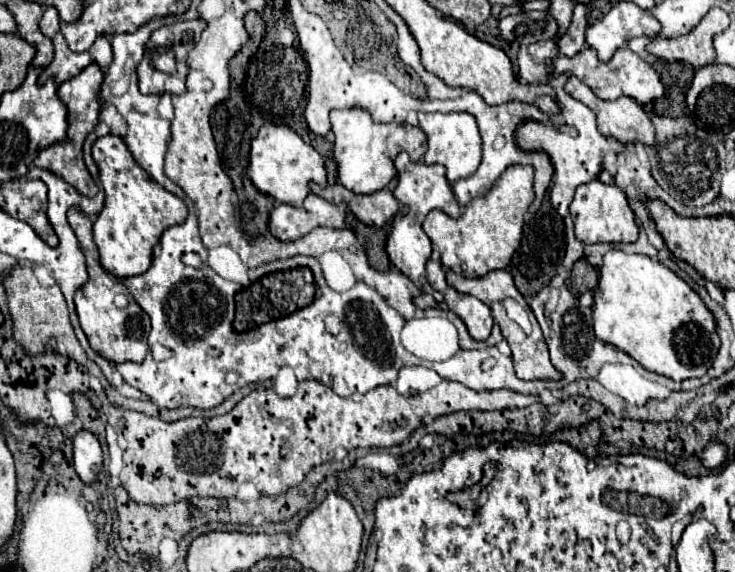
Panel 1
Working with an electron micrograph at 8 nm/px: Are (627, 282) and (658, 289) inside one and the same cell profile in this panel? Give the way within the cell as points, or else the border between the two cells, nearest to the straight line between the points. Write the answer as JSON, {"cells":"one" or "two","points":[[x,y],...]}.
{"cells":"one","points":[[644,278]]}

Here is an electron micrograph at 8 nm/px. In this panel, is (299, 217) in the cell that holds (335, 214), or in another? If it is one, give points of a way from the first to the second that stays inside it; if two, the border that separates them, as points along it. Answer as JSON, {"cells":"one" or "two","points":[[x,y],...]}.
{"cells":"one","points":[[317,217]]}

